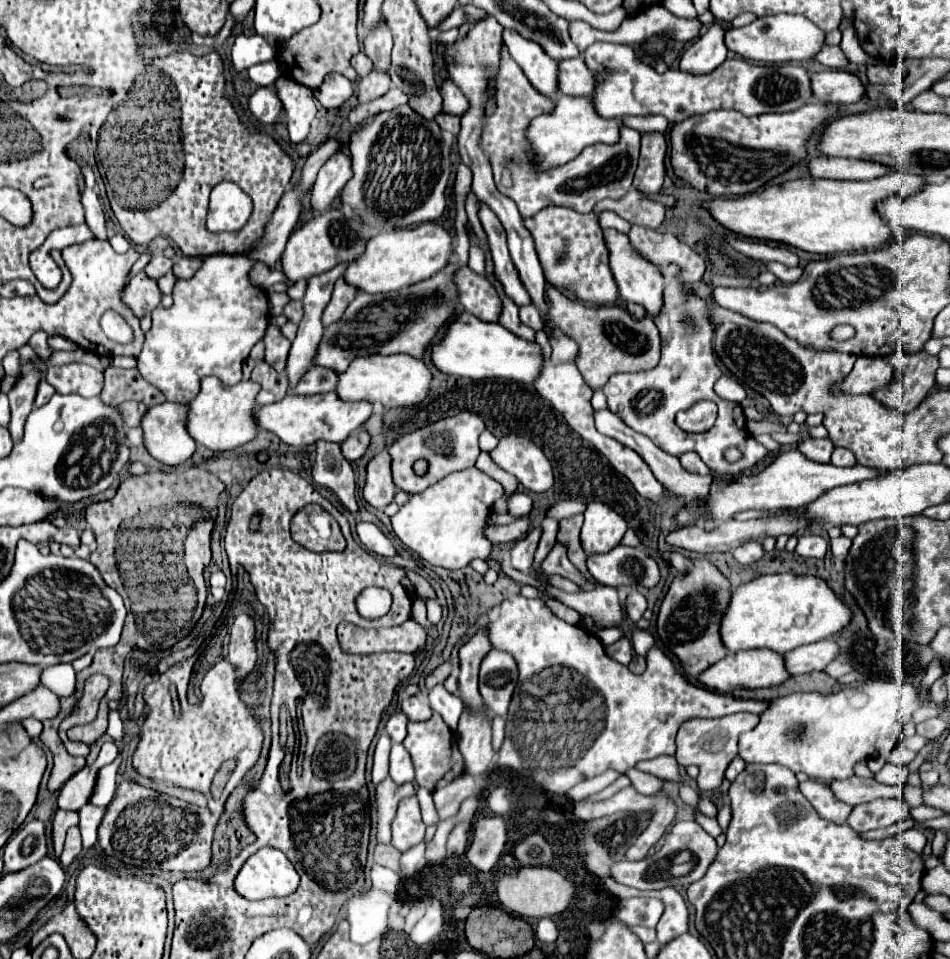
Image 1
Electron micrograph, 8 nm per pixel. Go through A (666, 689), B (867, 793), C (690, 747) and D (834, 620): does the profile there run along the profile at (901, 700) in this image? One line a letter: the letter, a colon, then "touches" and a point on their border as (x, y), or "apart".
A: touches (766, 710)
B: touches (841, 779)
C: touches (746, 733)
D: apart

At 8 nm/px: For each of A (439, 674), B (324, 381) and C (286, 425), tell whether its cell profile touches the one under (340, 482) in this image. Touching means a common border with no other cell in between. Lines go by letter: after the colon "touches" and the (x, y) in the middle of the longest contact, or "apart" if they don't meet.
A: apart
B: apart
C: touches (327, 441)

